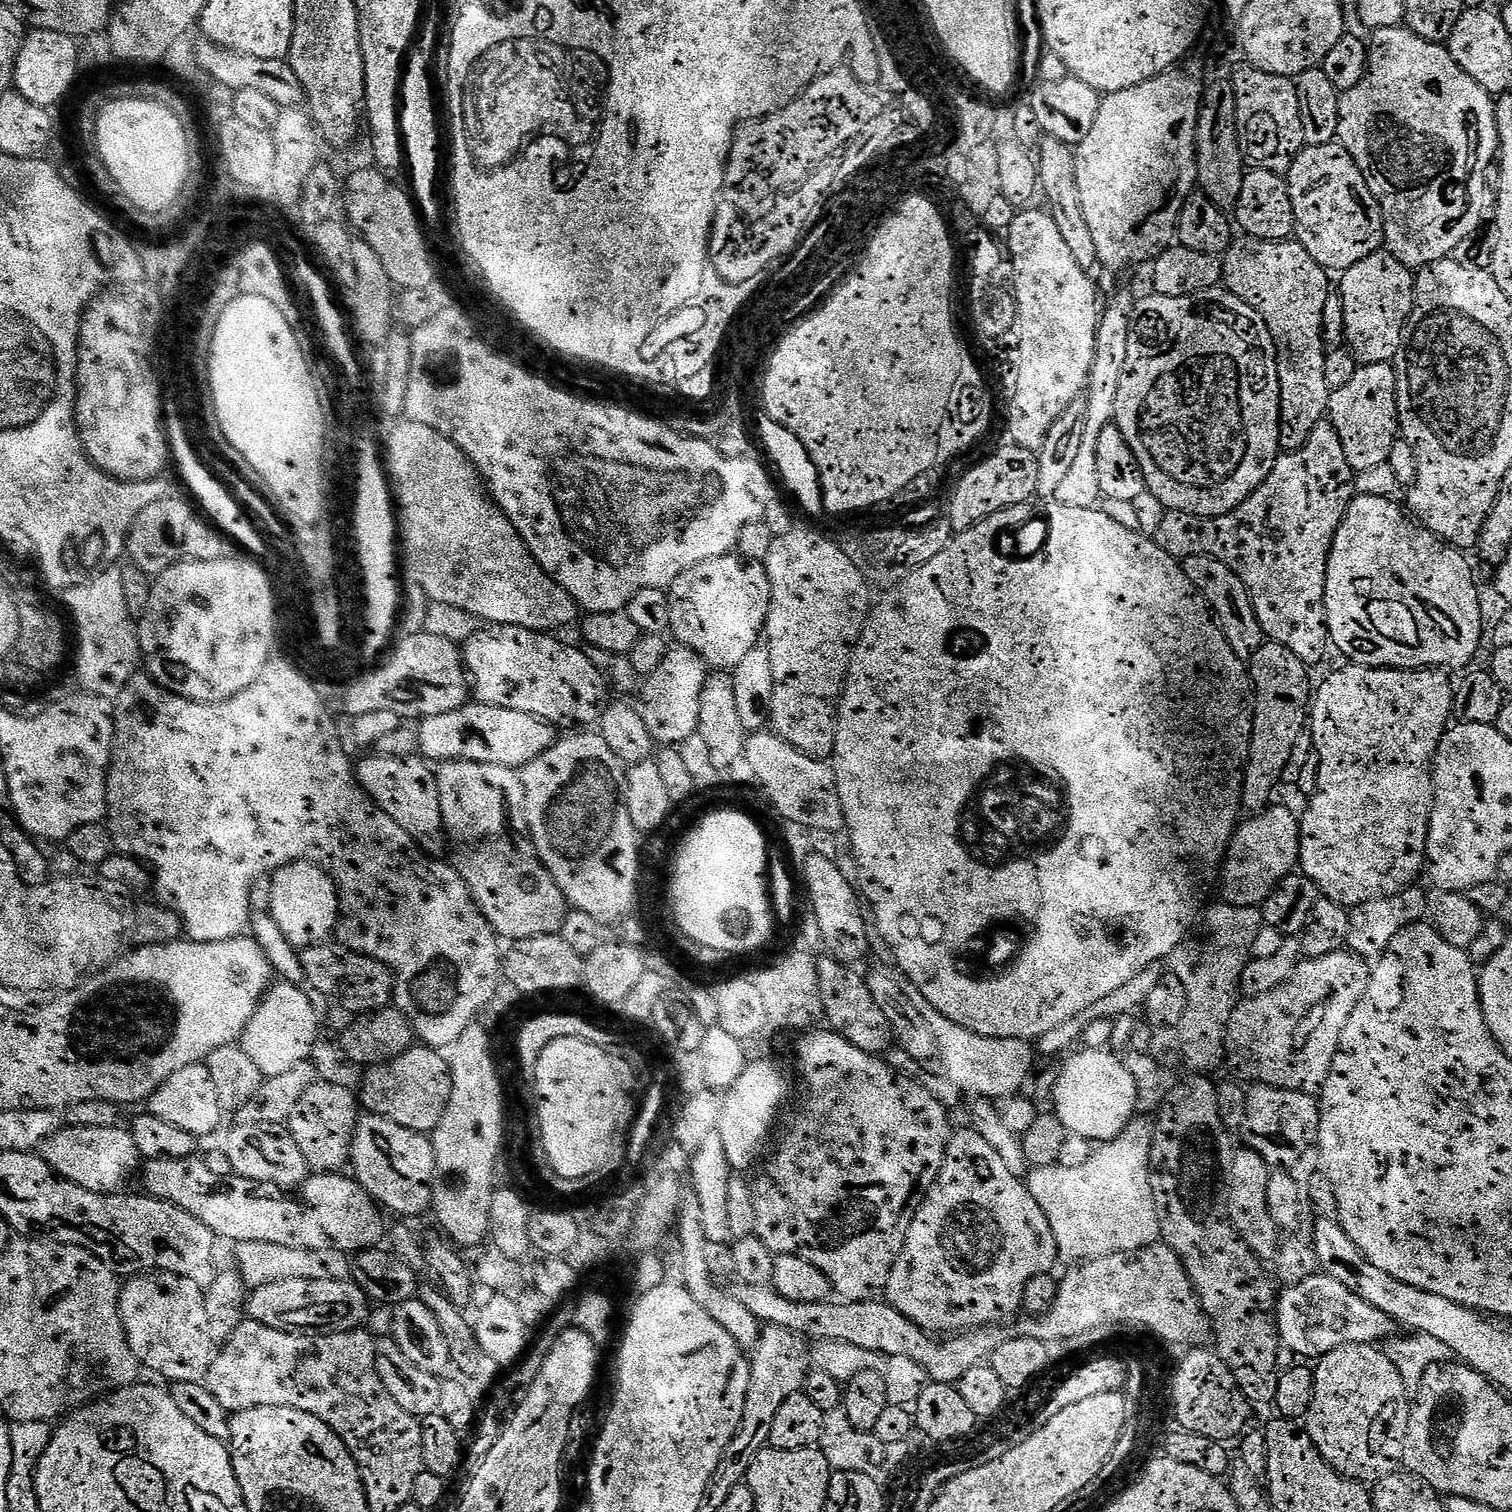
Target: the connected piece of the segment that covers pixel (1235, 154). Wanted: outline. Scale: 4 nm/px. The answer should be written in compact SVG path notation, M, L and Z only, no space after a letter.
M1228 98L1225 104L1217 108L1201 107L1200 120L1196 124L1196 171L1203 195L1214 202L1214 206L1225 210L1235 209L1238 194L1242 194L1246 171L1244 151L1240 148L1236 133L1235 99Z

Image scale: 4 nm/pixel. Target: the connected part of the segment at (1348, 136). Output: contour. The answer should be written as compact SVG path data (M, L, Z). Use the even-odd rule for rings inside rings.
M1406 26L1394 28L1379 28L1371 36L1368 49L1368 68L1364 72L1362 82L1354 86L1354 90L1343 93L1340 97L1340 130L1338 143L1352 156L1362 178L1366 178L1366 186L1370 186L1370 194L1378 202L1384 215L1384 240L1392 240L1392 248L1388 252L1398 258L1407 268L1419 270L1428 263L1438 262L1453 255L1456 247L1463 240L1468 240L1480 228L1484 215L1491 213L1496 206L1496 193L1493 181L1488 180L1488 171L1493 171L1494 161L1500 151L1500 135L1496 125L1496 106L1493 97L1482 86L1470 78L1454 62L1444 44L1432 44L1428 40L1418 38Z

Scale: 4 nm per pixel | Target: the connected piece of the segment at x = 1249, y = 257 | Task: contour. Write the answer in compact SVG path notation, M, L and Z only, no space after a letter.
M1241 235L1233 239L1232 245L1222 257L1224 275L1222 284L1242 302L1246 302L1266 322L1270 334L1276 340L1276 361L1280 379L1280 439L1289 449L1298 449L1312 436L1312 431L1322 423L1328 411L1328 364L1324 361L1324 311L1330 302L1328 279L1330 273L1322 267L1300 244L1299 240L1259 240Z

